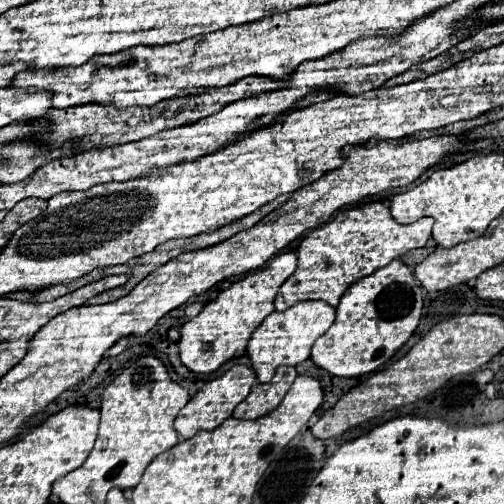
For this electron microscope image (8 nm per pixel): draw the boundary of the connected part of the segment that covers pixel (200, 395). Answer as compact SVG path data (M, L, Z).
M244 364L232 366L220 378L208 382L202 390L196 392L196 396L176 416L174 428L178 430L178 434L182 438L192 438L200 430L214 430L214 428L218 428L226 418L232 416L232 410L250 394L250 388L252 388L254 380L256 380L256 374L248 366L244 366Z

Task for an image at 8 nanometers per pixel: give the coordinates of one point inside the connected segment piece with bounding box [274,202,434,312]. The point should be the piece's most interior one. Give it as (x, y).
(356, 242)

